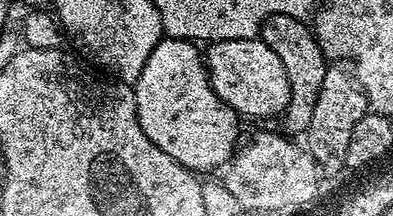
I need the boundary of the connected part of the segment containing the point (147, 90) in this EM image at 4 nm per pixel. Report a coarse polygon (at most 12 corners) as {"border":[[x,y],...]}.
{"border":[[162,38],[133,85],[141,129],[196,173],[240,142],[190,39]]}

